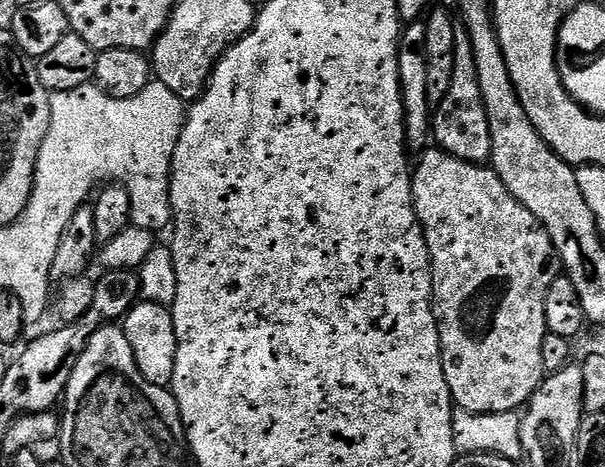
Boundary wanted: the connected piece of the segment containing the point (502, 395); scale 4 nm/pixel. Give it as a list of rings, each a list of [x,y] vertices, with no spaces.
[[[427,149],[418,156],[419,164],[414,164],[411,173],[411,192],[415,202],[415,212],[419,223],[423,226],[423,236],[427,238],[427,248],[431,254],[431,301],[435,308],[435,320],[439,330],[439,344],[441,345],[441,361],[445,369],[445,381],[449,385],[451,402],[458,410],[469,413],[509,413],[518,412],[520,408],[531,402],[535,391],[542,385],[545,372],[541,365],[541,341],[545,341],[547,326],[545,325],[545,293],[549,293],[549,285],[561,274],[559,254],[549,237],[549,233],[505,189],[501,177],[492,171],[490,166],[482,163],[461,161],[449,153],[438,149]]]

